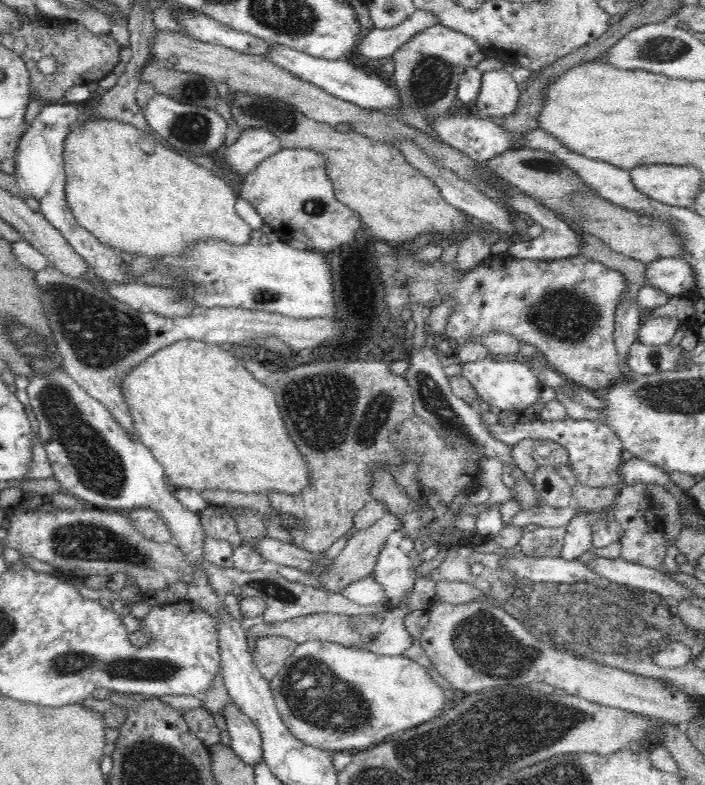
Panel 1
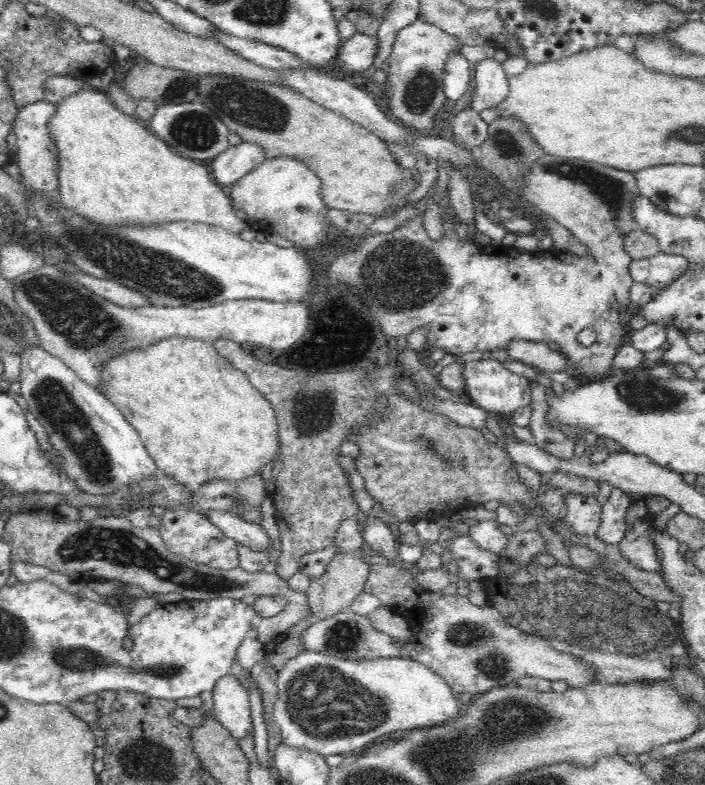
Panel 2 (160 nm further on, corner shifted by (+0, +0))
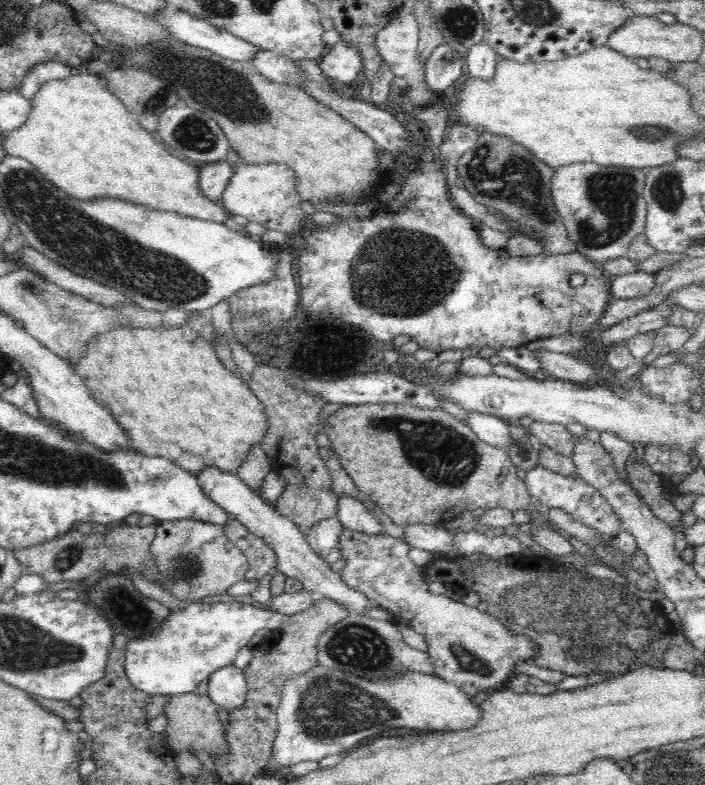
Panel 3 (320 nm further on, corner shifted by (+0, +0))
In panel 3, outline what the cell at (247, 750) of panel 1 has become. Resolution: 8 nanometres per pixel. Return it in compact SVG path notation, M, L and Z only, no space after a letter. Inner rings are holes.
M234 664L216 670L208 682L208 695L212 702L226 710L242 710L246 706L247 680L245 671Z

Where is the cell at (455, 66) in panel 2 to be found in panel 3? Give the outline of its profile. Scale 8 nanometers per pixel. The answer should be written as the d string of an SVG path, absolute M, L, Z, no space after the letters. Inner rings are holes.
M448 43L437 46L427 61L427 81L436 94L450 95L460 83L465 68L465 57Z

